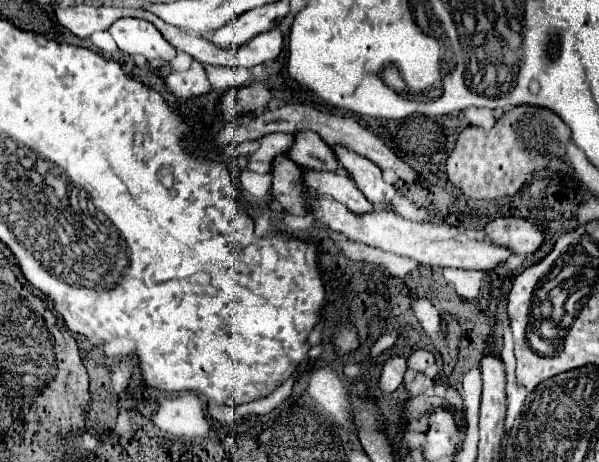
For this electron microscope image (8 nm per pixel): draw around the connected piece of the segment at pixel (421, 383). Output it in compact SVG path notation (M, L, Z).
M417 373L417 377L415 377L411 383L405 383L405 389L407 389L409 395L421 395L421 393L425 393L425 389L431 387L431 385L433 385L433 381L431 381L427 375Z

